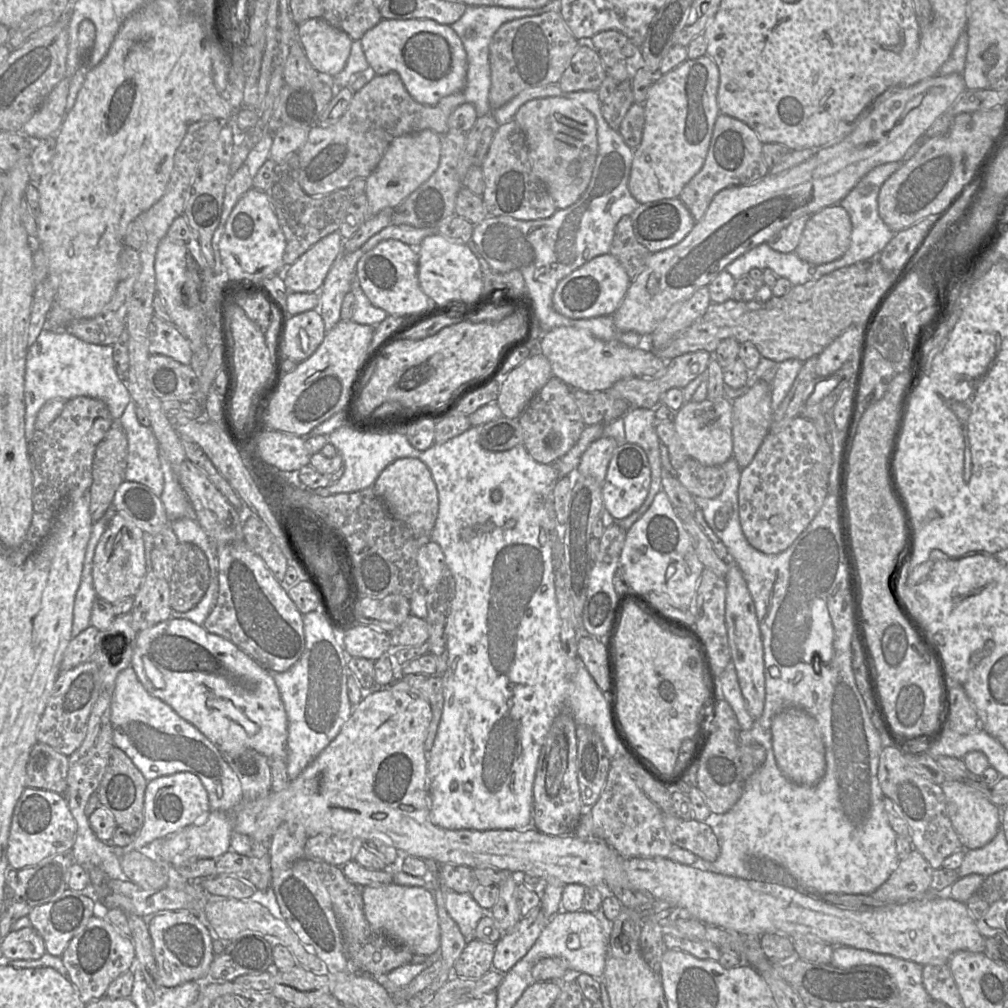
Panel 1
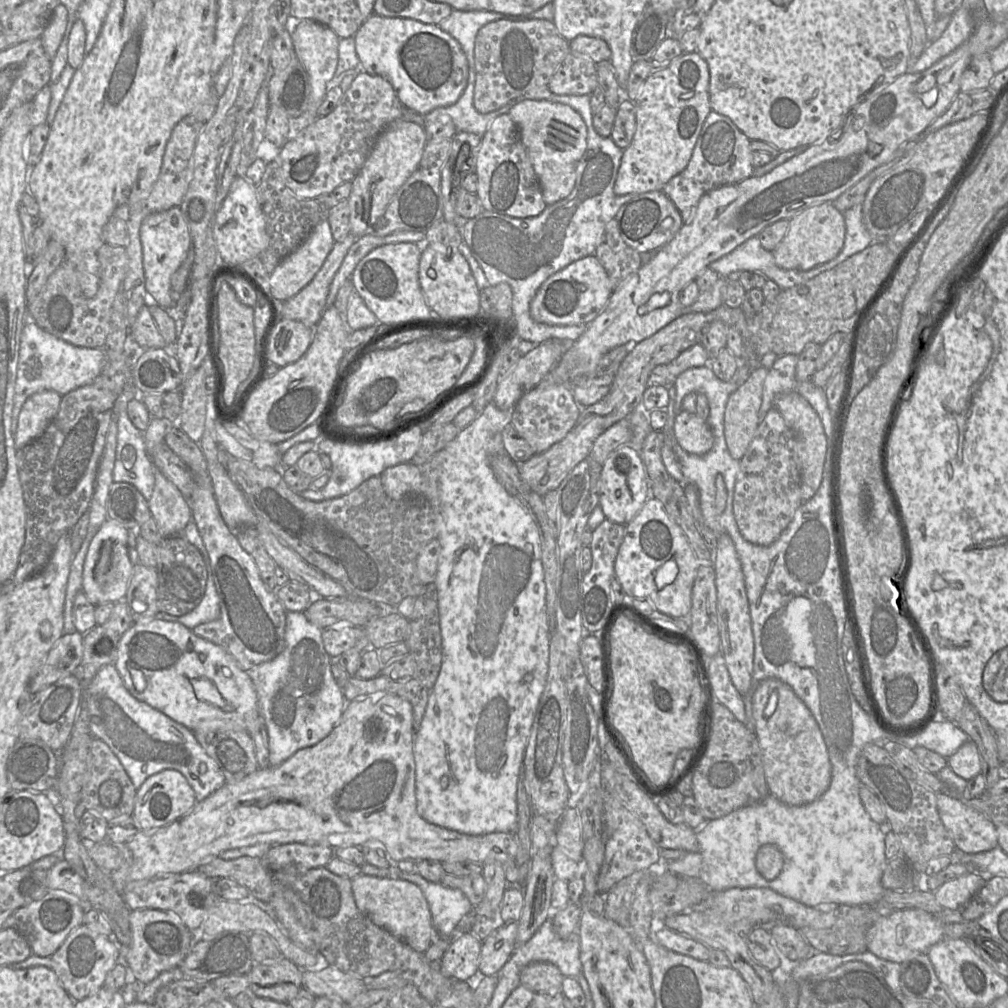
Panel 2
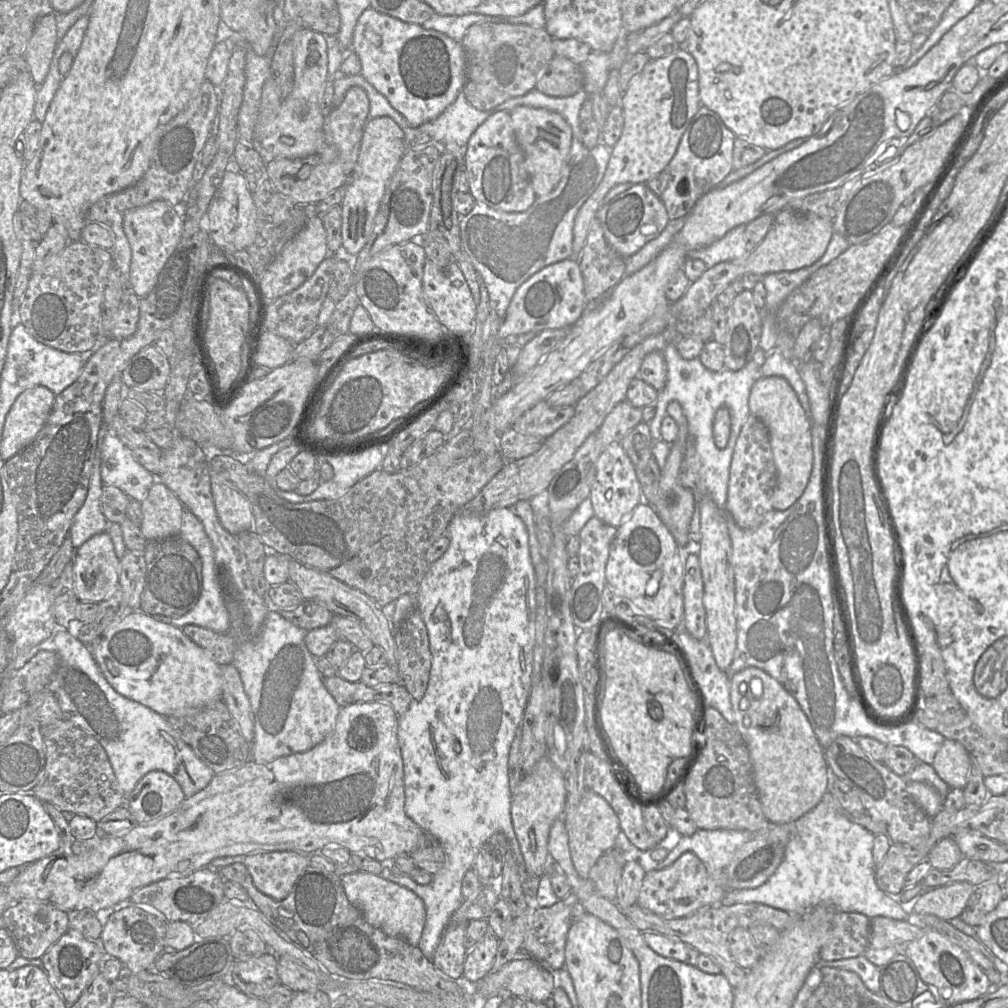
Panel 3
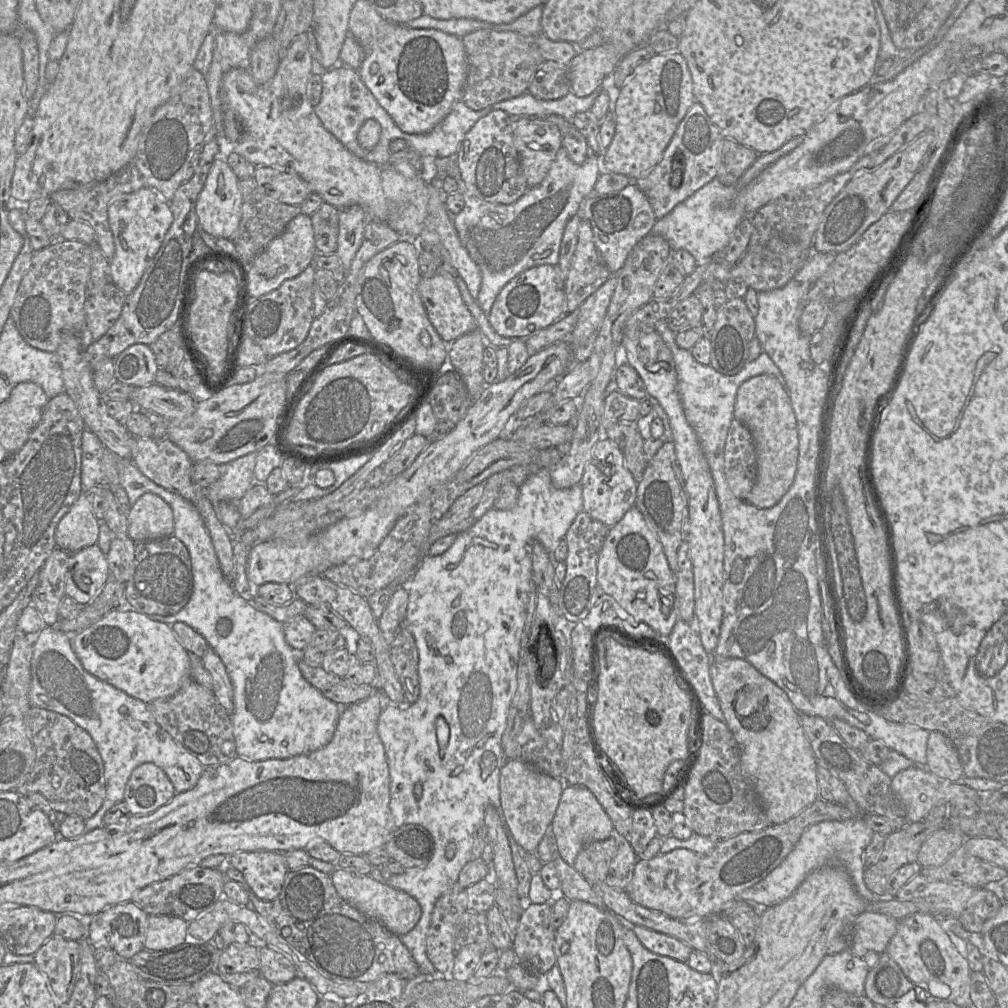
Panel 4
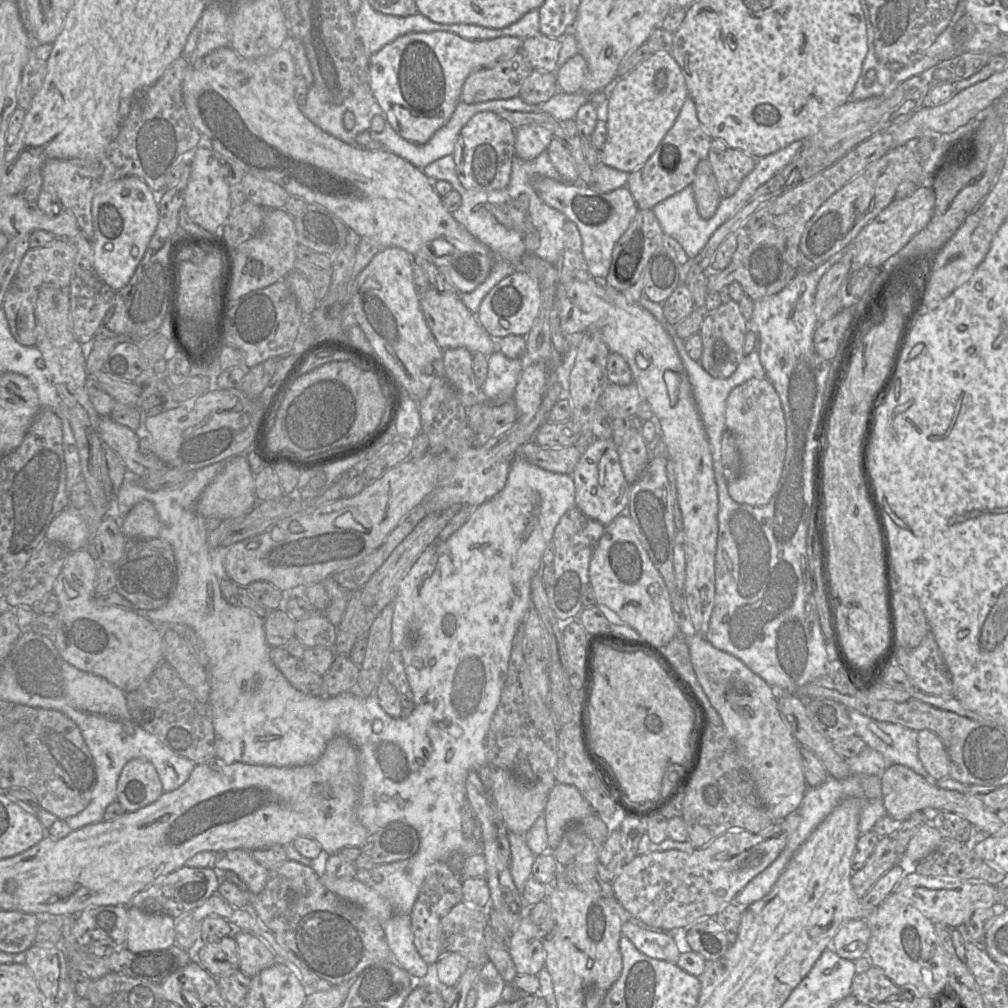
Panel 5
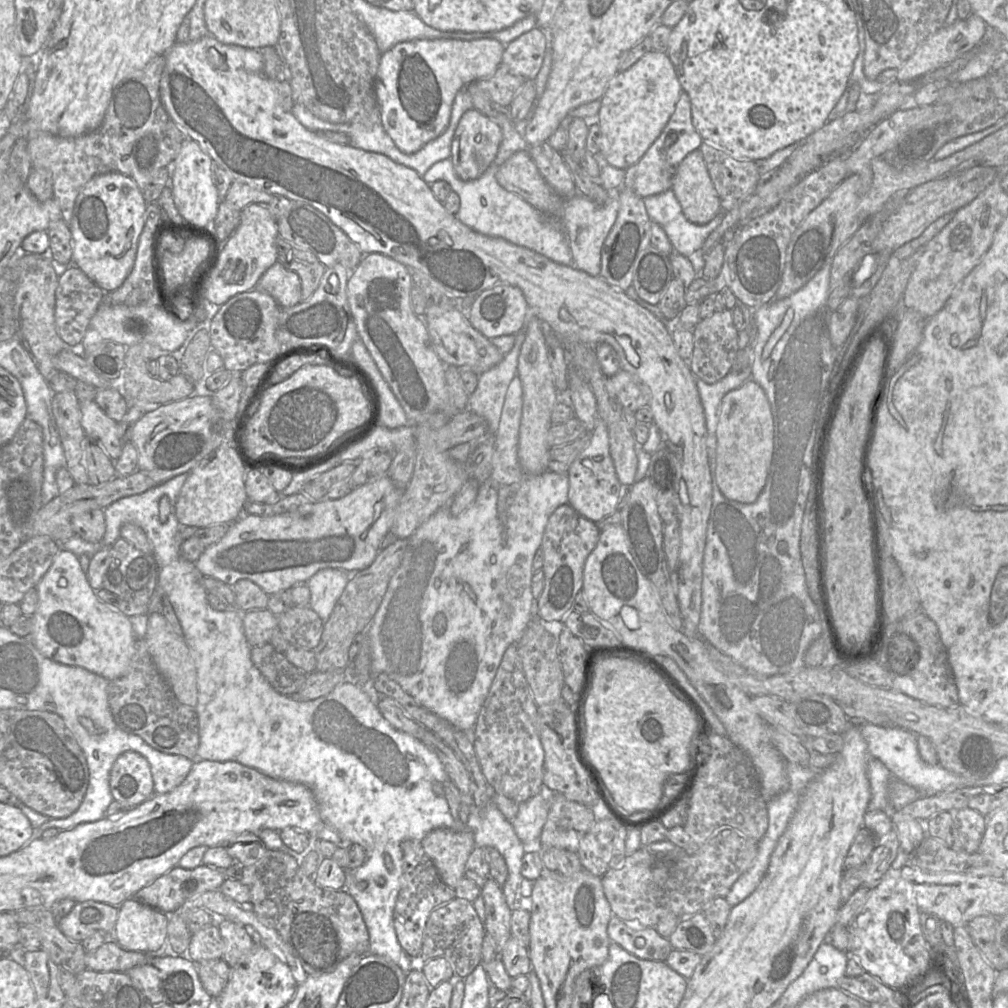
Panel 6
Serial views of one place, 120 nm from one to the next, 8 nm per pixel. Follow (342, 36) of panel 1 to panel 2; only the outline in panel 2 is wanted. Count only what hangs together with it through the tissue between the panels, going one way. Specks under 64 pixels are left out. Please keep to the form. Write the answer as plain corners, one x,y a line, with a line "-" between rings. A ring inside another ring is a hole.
313,20
292,21
291,38
297,58
309,76
311,87
307,110
298,118
289,118
289,140
294,139
300,131
307,128
317,117
317,111
326,95
328,82
334,77
338,65
338,47
340,38
329,27

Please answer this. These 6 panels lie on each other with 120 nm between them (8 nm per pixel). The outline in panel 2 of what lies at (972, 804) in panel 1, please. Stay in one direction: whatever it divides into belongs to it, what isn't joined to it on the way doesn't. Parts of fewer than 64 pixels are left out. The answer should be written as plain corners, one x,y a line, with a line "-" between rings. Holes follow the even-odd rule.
949,793
936,794
939,817
952,837
956,850
975,854
998,846
996,826
980,812

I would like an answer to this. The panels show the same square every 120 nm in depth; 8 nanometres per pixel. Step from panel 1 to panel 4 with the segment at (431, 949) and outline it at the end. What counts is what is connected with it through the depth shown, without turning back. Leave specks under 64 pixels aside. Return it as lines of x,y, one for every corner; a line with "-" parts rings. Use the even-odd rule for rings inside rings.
336,868
330,877
342,899
398,936
411,931
421,917
421,907
415,898
397,888
380,883
369,875
361,875
355,870

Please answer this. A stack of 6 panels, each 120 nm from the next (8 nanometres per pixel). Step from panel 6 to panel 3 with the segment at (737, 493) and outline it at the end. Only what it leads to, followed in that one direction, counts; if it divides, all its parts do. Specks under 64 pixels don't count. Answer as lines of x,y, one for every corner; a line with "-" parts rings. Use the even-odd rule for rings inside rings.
781,376
759,378
751,388
748,405
751,414
760,419
768,430
777,470
777,483
771,497
771,503
774,510
784,511
790,508
802,496
812,472
814,456
808,415
801,406
793,388

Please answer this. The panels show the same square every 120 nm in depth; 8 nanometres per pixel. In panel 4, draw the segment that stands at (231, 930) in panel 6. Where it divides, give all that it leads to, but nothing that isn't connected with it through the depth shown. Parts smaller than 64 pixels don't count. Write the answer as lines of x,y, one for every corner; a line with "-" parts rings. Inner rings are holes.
259,945
260,975
273,985
284,984
299,975
288,956
275,947

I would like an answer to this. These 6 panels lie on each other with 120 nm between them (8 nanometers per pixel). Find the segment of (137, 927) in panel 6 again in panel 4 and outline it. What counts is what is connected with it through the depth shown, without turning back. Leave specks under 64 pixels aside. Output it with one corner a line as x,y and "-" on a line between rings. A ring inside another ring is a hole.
148,916
145,950
167,950
188,938
188,922
176,916

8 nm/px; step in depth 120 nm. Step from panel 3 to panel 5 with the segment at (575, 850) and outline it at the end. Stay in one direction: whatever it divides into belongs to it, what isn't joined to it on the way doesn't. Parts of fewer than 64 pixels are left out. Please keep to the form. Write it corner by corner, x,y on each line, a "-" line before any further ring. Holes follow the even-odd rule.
556,783
549,791
544,811
549,849
555,849
561,842
567,828
594,814
591,805
579,790
570,784

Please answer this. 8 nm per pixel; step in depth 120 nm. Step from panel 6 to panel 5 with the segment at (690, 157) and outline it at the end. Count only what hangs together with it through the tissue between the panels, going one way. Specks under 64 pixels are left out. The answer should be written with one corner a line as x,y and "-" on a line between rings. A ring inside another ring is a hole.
703,159
698,163
690,185
694,191
699,215
704,219
711,218
722,197
708,159

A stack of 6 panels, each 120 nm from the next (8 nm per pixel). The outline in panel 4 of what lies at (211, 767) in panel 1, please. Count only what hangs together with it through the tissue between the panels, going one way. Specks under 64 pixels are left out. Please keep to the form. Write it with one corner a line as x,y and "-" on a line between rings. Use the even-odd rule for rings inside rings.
53,626
42,629
32,644
29,700
31,707
68,716
85,729
103,759
106,797
97,813
85,820
86,831
102,827
105,814
124,801
126,784
139,765
153,763
160,767
171,780
176,793
193,789
206,769
157,723
149,704
86,671
73,650
70,636

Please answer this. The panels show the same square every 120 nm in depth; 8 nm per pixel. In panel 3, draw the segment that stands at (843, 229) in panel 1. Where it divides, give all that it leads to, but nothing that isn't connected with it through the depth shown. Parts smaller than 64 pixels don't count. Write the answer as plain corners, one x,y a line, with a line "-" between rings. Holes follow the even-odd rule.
785,207
775,214
774,223
762,242
743,258
720,262
707,268
708,276
731,277
731,280
744,274
764,276
768,273
793,271
807,267
819,260
825,253
834,234
833,219
820,217
812,212
801,212

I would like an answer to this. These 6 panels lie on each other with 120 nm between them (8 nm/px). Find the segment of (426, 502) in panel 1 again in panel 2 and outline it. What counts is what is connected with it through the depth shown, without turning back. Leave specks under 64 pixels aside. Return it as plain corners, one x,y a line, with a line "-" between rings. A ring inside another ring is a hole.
401,462
387,468
380,476
385,492
392,499
402,500
411,493
421,493
423,474
414,463

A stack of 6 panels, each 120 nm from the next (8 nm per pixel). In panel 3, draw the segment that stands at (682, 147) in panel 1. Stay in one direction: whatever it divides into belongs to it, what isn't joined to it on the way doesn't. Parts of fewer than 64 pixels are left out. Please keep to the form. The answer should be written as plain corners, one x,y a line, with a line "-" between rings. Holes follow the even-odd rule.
685,48
658,59
650,59
622,93
619,106
624,116
621,136
611,149
602,182
581,206
574,220
574,259
579,259
590,225
610,189
620,183
633,185
648,182
662,172
675,155
683,133
701,106
699,71
695,59

